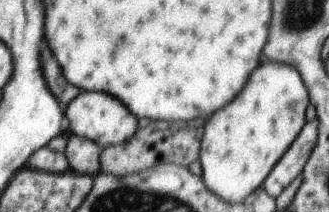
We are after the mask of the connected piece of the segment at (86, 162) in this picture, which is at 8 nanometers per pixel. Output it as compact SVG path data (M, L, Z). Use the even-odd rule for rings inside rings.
M69 132L69 142L66 154L71 164L71 170L79 174L96 176L101 172L101 152L103 148L87 138L81 138Z

